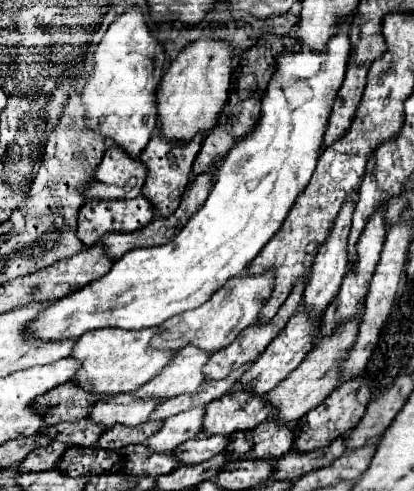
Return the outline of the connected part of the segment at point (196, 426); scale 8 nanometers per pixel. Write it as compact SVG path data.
M206 405L204 407L192 407L190 411L182 411L174 417L168 417L164 421L162 429L148 439L150 449L158 451L158 453L174 451L186 439L194 439L196 435L202 433L204 415L206 415Z

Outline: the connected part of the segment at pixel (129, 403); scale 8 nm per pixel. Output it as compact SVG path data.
M134 393L100 395L90 411L90 419L102 423L104 427L112 427L114 423L140 425L148 421L158 403L158 399L138 399Z

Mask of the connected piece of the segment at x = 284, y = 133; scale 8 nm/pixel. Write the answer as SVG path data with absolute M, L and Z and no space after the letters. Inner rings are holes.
M338 19L336 35L328 39L324 51L312 51L302 47L302 51L282 51L276 55L276 69L268 83L268 89L262 97L262 111L252 127L222 159L214 187L206 203L188 219L180 233L168 243L158 247L140 247L128 251L124 257L114 261L114 267L106 277L74 291L72 295L52 303L34 323L30 323L30 333L40 335L42 339L78 339L90 329L102 327L120 327L120 329L146 329L158 327L166 319L180 315L182 311L194 309L206 301L206 295L220 287L228 277L242 273L248 263L260 253L270 237L280 229L282 221L290 211L290 203L298 197L298 191L306 187L310 175L314 173L318 155L322 153L324 131L332 105L336 101L338 89L344 81L346 65L350 59L350 37L348 23Z

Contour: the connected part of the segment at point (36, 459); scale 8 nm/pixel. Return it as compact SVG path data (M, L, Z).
M52 441L48 447L38 447L32 453L26 455L26 459L20 463L20 471L48 471L58 467L58 459L62 459L66 451L66 443Z

